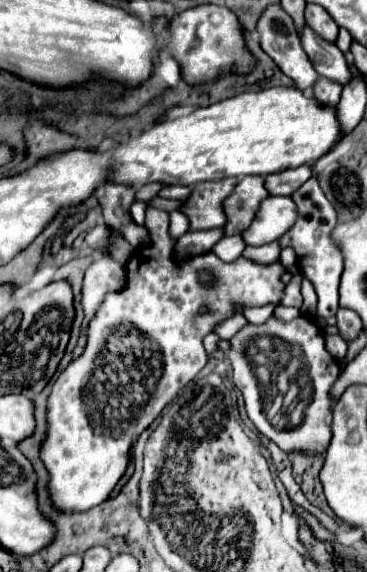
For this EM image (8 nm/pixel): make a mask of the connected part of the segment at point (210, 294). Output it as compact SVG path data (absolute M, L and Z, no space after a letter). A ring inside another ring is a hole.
M147 208L147 218L145 218L145 228L149 230L151 234L151 246L147 248L139 248L133 258L129 260L127 264L127 286L117 292L117 294L109 294L103 304L99 306L97 310L97 316L93 318L93 322L89 324L89 342L87 342L87 348L83 352L83 356L75 362L71 362L61 374L59 378L55 380L53 388L51 388L51 394L47 396L47 436L45 440L41 442L39 446L39 458L41 462L45 464L45 470L49 472L49 482L47 482L47 490L49 490L49 498L51 498L51 506L59 512L85 512L101 502L105 502L109 498L109 492L115 488L117 480L125 474L125 468L129 466L129 448L133 446L135 438L159 416L159 412L165 408L165 404L169 404L177 392L187 384L191 382L199 370L207 364L207 352L203 348L203 336L213 332L213 326L219 324L221 320L229 318L235 314L235 304L243 304L243 306L265 306L265 304L275 304L277 306L277 300L281 300L281 292L285 288L285 284L281 282L281 274L285 272L285 268L275 262L271 266L261 266L261 264L255 264L251 260L243 260L243 258L237 258L235 262L227 264L223 260L219 260L213 252L205 254L205 256L197 256L193 260L187 260L187 262L175 262L175 256L173 256L173 246L175 246L175 240L169 236L169 214L163 212L163 210L157 210L157 208ZM199 272L211 272L213 274L213 282L211 284L203 284L199 280ZM201 306L207 306L209 312L201 314L199 308Z

